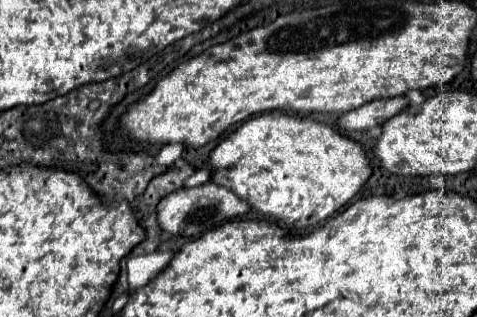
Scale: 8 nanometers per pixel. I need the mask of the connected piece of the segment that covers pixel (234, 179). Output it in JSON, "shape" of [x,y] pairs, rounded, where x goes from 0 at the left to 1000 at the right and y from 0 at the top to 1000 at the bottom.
{"shape":[[[556,356],[518,375],[480,420],[438,489],[442,571],[488,603],[505,634],[522,640],[535,672],[572,685],[597,716],[639,722],[681,697],[711,666],[774,565],[778,527],[765,476],[736,438],[711,426],[698,401],[602,356]]]}

